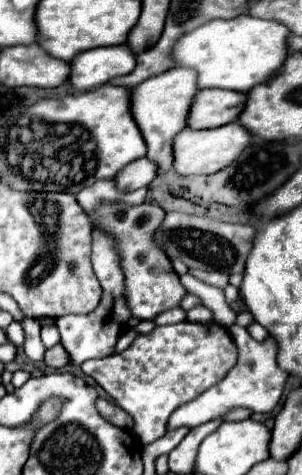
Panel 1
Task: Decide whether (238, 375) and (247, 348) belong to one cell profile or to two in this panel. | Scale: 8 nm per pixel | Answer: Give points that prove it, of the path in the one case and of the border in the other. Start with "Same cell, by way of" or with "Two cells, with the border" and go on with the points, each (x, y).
Same cell, by way of (240, 362)

